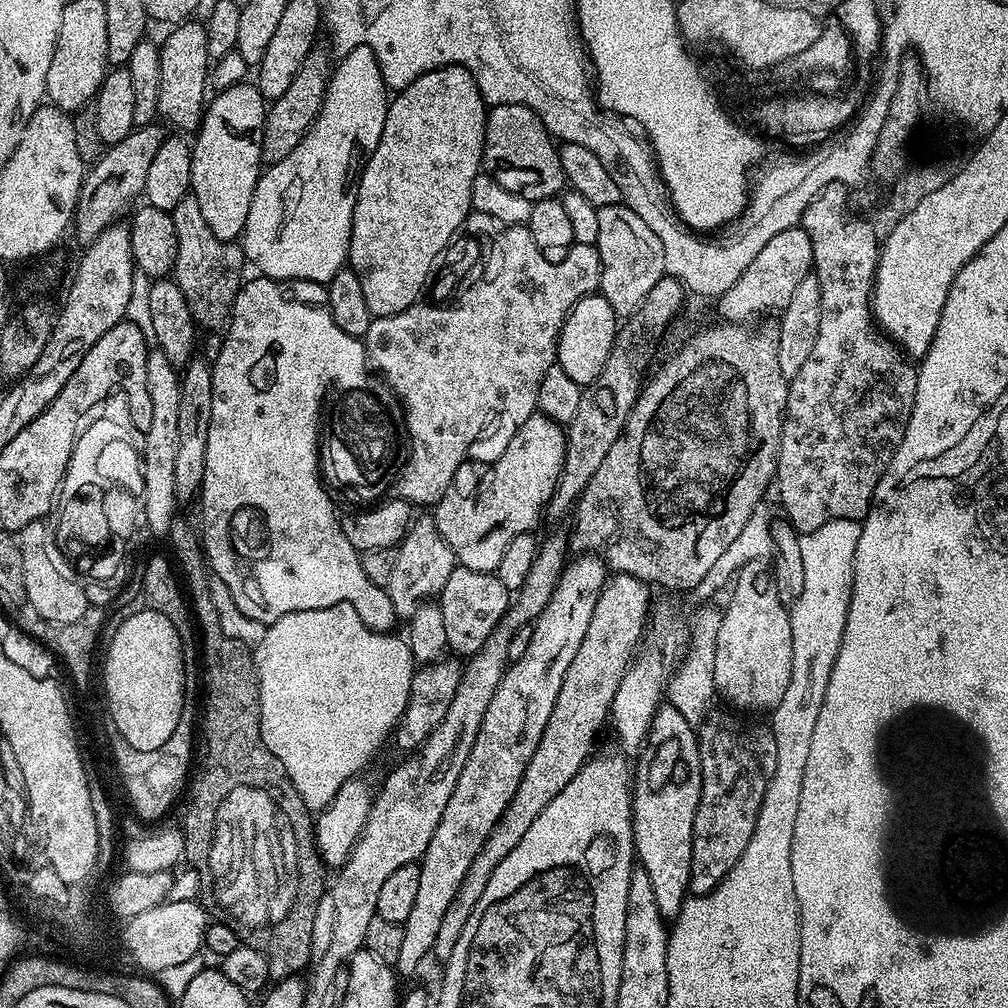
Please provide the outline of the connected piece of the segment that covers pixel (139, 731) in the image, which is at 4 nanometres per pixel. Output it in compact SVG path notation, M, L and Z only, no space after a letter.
M141 607L141 612L132 612L116 628L108 653L104 656L104 692L111 716L111 725L116 727L134 752L158 750L174 734L186 703L184 697L184 651L178 638L178 630L166 614L158 614L153 608Z

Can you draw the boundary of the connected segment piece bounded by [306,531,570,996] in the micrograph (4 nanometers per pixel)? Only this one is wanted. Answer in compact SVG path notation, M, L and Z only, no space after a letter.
M567 531L552 532L545 540L543 537L539 541L534 566L509 603L508 613L488 635L482 648L467 657L458 690L446 716L419 748L403 757L404 761L385 778L380 792L378 788L375 793L362 834L352 847L348 861L335 873L336 881L325 887L316 907L312 958L306 969L311 995L312 992L316 996L326 995L332 979L339 972L341 975L342 965L364 948L366 929L376 917L378 890L382 890L382 882L386 882L398 866L417 863L426 846L430 846L430 838L434 838L434 830L438 830L438 822L446 811L446 802L450 802L450 794L454 794L454 786L458 786L458 774L462 774L462 766L466 766L466 758L470 758L470 750L474 750L474 738L478 738L482 718L486 718L486 706L490 706L490 698L494 698L494 690L498 690L498 682L502 682L504 672L510 666L510 638L514 638L519 628L529 627L542 614L560 580L569 552Z

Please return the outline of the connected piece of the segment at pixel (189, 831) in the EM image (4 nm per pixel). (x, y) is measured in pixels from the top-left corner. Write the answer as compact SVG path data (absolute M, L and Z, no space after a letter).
M177 518L173 520L166 537L167 543L172 543L171 555L190 593L190 608L198 625L199 639L202 641L202 680L208 683L204 688L204 708L202 704L204 757L201 760L199 757L191 773L190 783L186 788L188 805L184 808L184 824L182 823L184 860L189 865L200 864L200 856L204 856L204 848L208 848L212 808L216 808L216 800L220 800L220 796L224 796L224 792L228 792L232 784L258 786L271 792L276 805L288 812L290 820L296 826L296 832L300 828L302 838L306 838L306 834L314 834L314 818L306 818L310 809L304 805L298 790L294 790L290 778L284 773L284 767L280 765L280 760L274 758L266 742L262 742L260 686L256 678L254 652L249 645L226 635L218 622L218 610L214 610L214 598L210 598L208 589L210 572L206 567L204 546L197 529L193 528L183 518Z

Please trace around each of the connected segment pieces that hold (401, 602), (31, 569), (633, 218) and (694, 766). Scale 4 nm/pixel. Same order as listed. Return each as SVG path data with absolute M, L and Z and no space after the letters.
M417 515L395 549L386 581L397 617L410 618L425 602L439 597L442 586L446 586L446 578L450 578L457 566L456 556L442 538L435 519L431 515Z
M47 519L30 522L20 529L18 543L22 550L22 574L26 578L26 603L34 606L34 610L38 610L38 614L42 614L42 618L50 622L78 622L78 618L86 614L90 605L81 577L76 575L75 568L68 563L62 550L58 550L53 525Z
M624 203L598 208L598 238L595 243L600 255L602 274L599 295L614 306L617 318L632 316L642 306L646 294L654 290L656 283L666 274L666 254L662 254L662 242L658 234L634 214Z
M665 703L659 711L656 712L655 718L652 720L652 726L648 731L648 738L644 742L643 748L638 753L638 759L634 764L634 789L632 796L632 833L634 834L634 842L636 843L636 858L639 867L650 878L650 887L654 889L654 902L658 902L658 910L664 916L665 921L675 921L677 914L680 912L685 900L688 899L690 893L688 883L690 882L690 866L692 865L692 831L694 830L694 814L698 810L698 802L702 794L702 766L700 765L700 742L698 739L697 729L690 722L686 722L686 718L682 718L682 714L678 714L678 710L674 710L674 706Z

